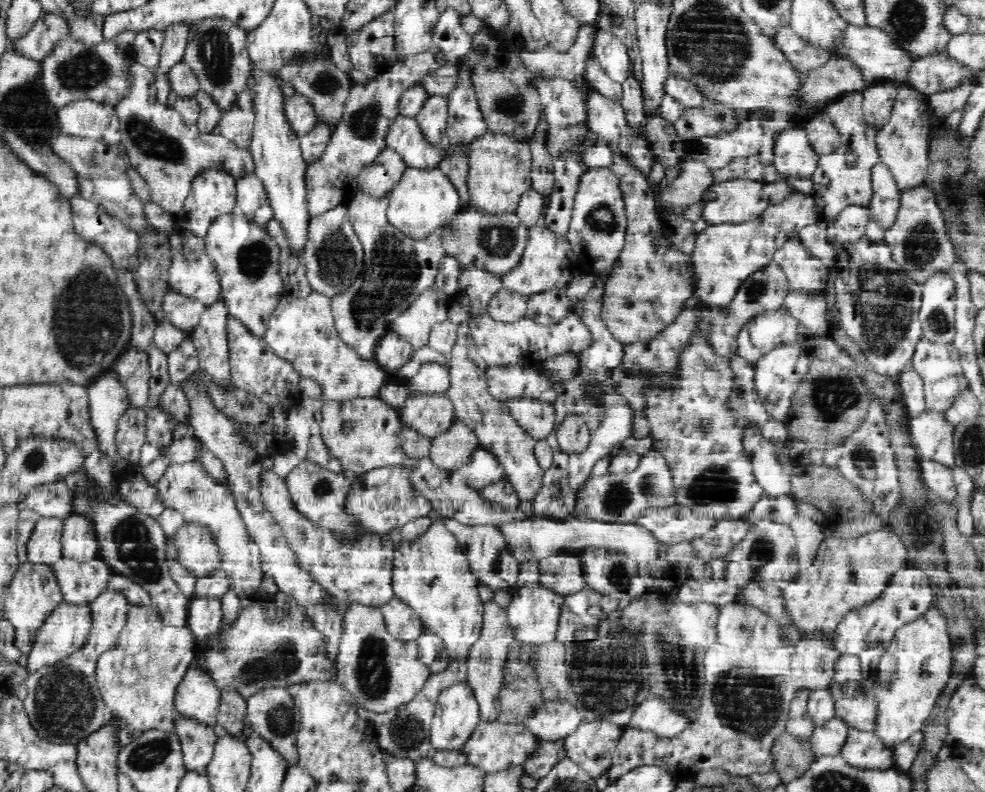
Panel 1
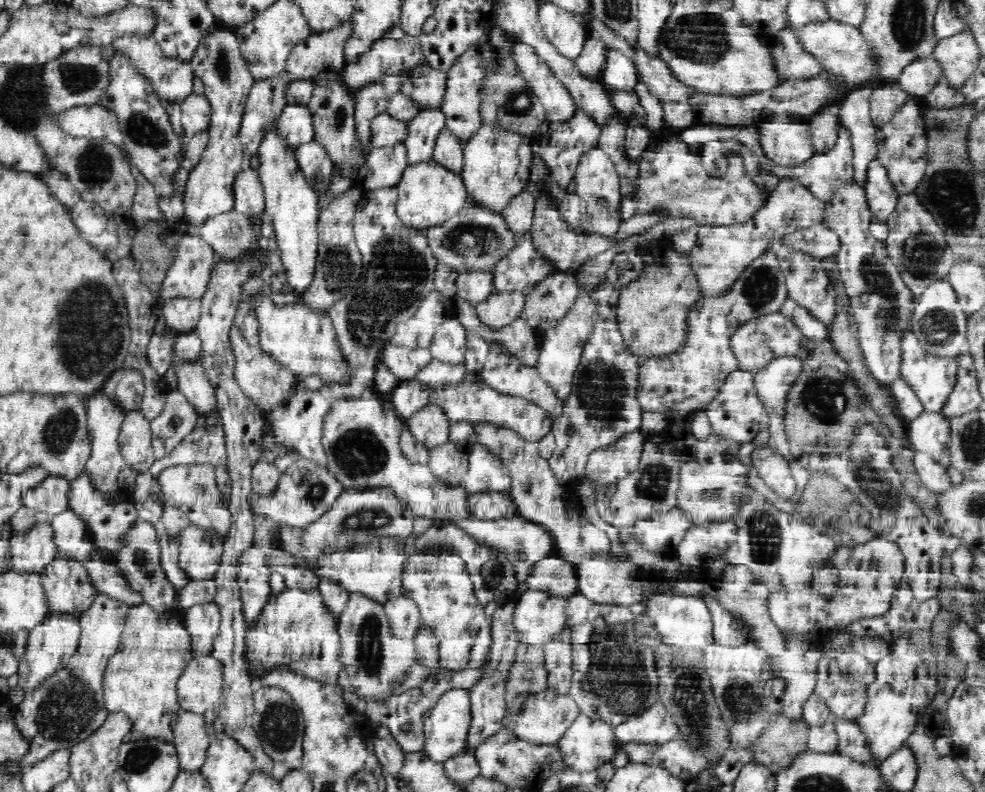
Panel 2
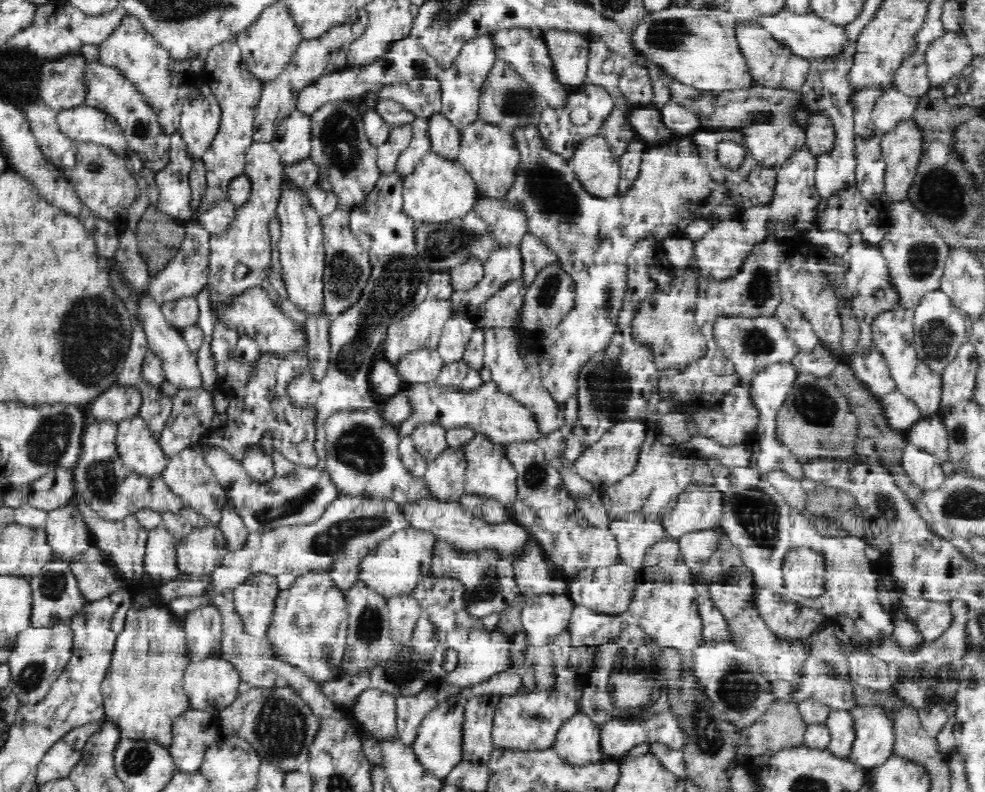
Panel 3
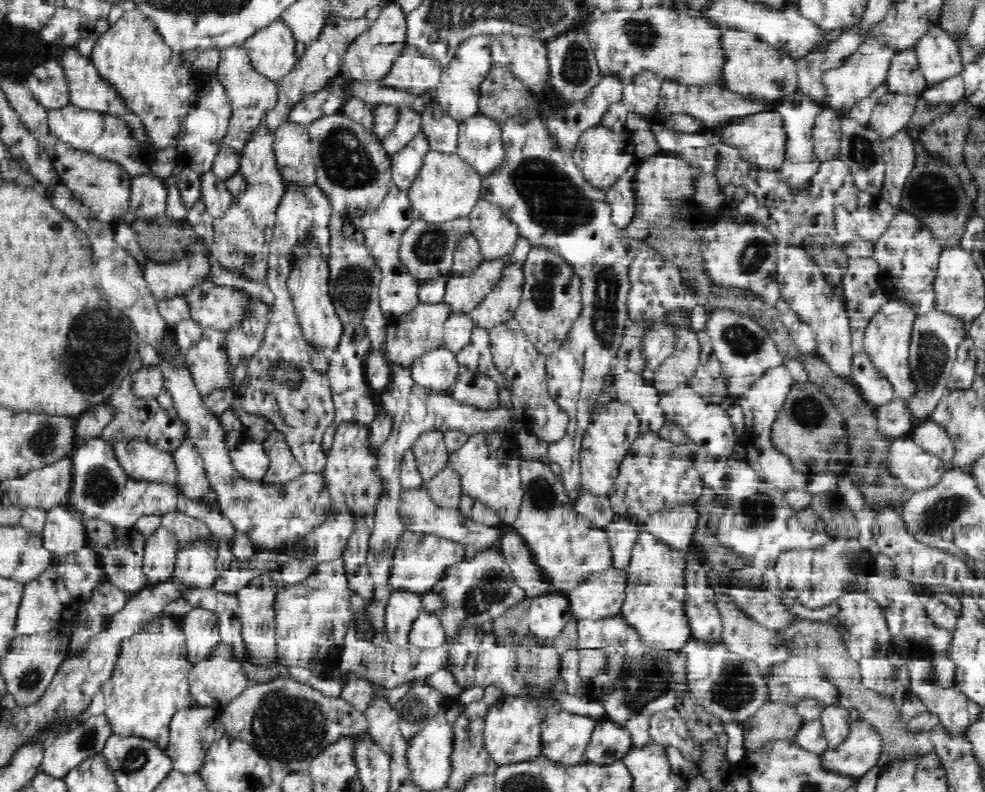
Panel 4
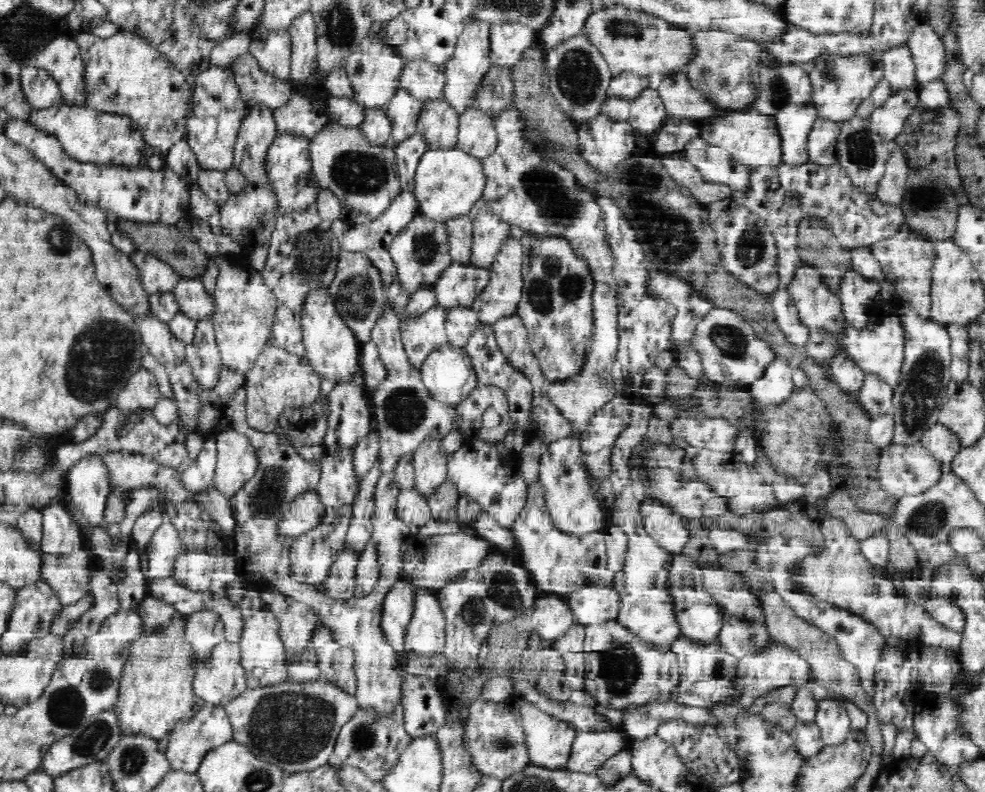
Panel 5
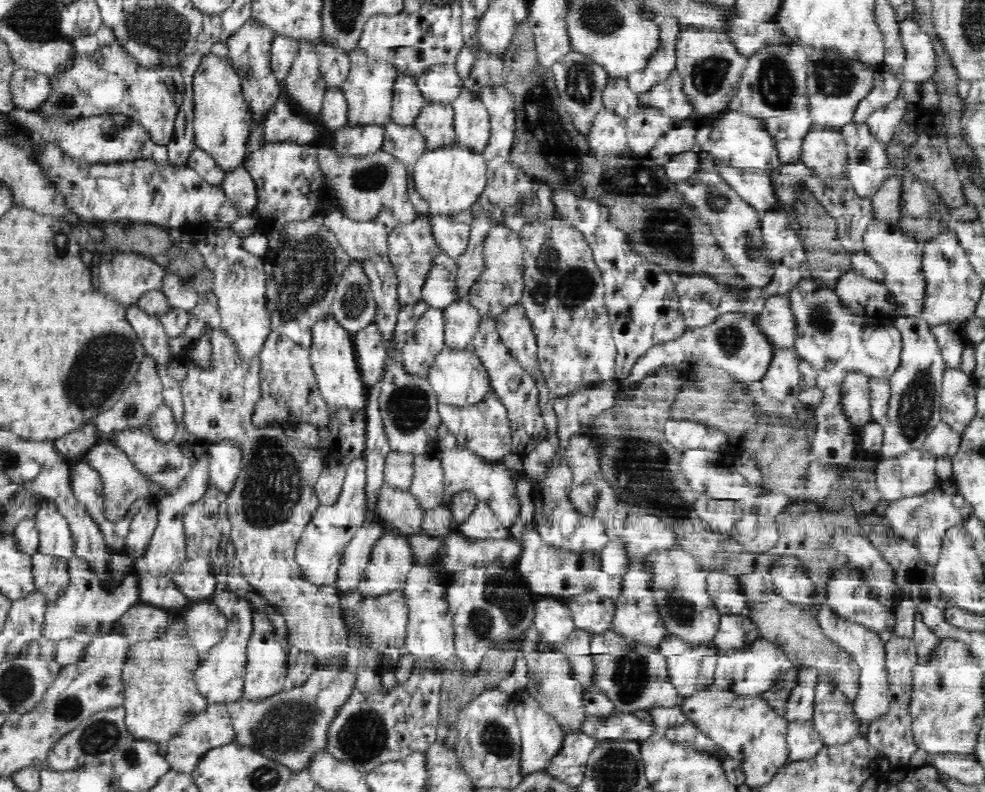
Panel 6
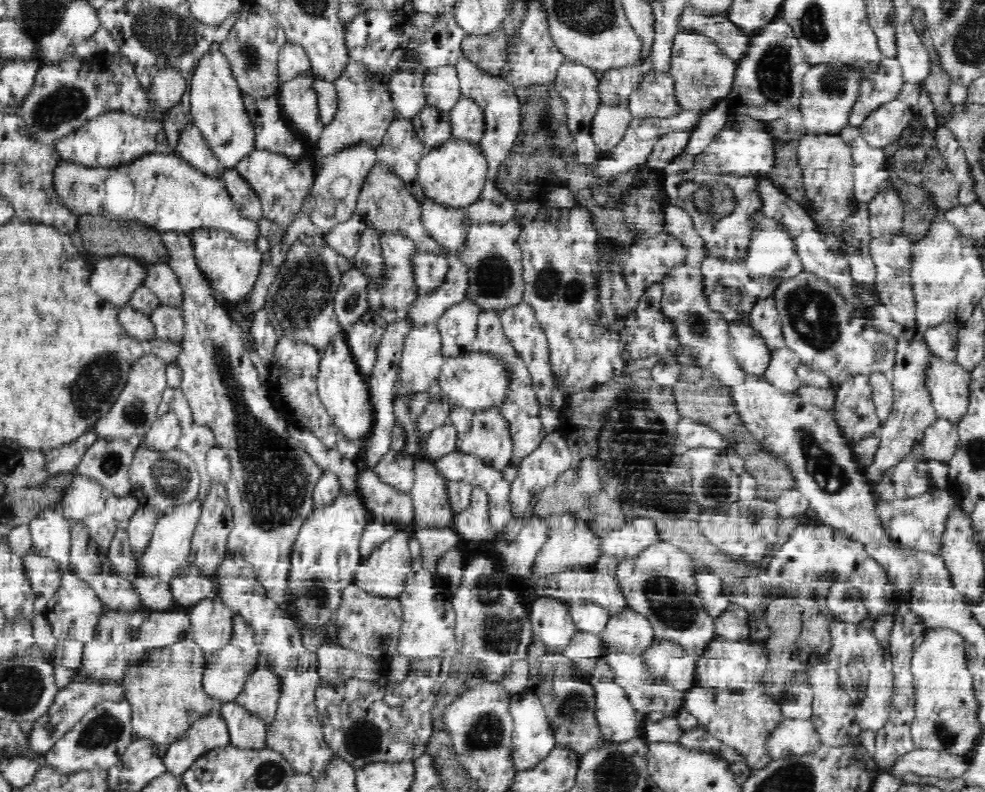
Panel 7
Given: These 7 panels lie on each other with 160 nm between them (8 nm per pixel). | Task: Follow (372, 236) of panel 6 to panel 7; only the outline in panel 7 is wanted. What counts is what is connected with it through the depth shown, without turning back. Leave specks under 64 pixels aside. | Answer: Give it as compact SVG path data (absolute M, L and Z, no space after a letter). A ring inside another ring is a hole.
M356 213L350 220L336 224L330 232L327 232L324 236L325 244L337 256L352 259L357 253L359 234L364 227L362 216Z

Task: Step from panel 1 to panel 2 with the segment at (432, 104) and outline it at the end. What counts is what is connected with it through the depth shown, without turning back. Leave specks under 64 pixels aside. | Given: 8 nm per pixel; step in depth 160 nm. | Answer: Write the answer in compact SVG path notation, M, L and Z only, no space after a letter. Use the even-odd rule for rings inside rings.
M420 110L408 123L405 145L407 162L414 165L433 159L433 150L439 130L445 128L445 114L436 110Z

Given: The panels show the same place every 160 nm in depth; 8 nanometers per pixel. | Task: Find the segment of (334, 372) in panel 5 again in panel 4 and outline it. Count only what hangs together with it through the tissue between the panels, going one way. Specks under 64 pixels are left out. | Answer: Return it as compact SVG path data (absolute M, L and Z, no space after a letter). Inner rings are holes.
M304 242L304 246L296 248L296 262L292 268L292 274L288 278L288 289L292 294L295 314L298 319L303 337L306 342L316 350L338 350L344 334L343 322L338 318L336 308L330 296L329 289L329 265L313 242Z

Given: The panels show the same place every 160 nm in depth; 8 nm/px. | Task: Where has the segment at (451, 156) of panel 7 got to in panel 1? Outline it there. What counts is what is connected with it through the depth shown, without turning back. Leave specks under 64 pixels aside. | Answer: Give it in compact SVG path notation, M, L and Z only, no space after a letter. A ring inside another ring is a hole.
M407 167L401 179L390 190L388 198L390 224L414 238L424 238L436 232L453 214L464 208L458 189L439 168L424 170Z

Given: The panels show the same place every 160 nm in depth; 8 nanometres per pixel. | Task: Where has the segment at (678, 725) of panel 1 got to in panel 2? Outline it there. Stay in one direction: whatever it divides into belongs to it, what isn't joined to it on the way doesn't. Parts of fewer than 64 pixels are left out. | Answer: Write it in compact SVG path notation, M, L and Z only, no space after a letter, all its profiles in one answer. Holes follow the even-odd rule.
M661 702L652 704L640 716L628 716L626 722L613 727L613 731L620 746L630 742L664 744L681 738L672 715Z

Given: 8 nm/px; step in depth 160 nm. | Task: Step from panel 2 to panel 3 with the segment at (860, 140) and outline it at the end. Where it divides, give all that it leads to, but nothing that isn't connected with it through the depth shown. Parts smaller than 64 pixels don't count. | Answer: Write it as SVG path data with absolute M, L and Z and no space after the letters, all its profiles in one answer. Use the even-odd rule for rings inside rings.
M887 88L865 89L855 92L851 98L853 106L853 121L856 135L868 136L874 132L872 122L872 109L878 98L886 92Z

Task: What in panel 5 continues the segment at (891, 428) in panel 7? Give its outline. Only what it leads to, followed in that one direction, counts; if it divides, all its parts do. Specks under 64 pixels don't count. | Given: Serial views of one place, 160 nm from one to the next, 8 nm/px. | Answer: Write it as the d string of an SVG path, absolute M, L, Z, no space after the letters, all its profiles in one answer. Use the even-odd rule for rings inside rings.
M911 311L908 314L898 316L903 328L904 352L903 365L898 384L893 388L891 417L893 424L893 435L890 444L896 446L912 446L920 444L924 434L932 426L939 423L940 410L943 408L948 381L951 379L951 354L950 337L946 332L944 324L932 322L928 318Z

